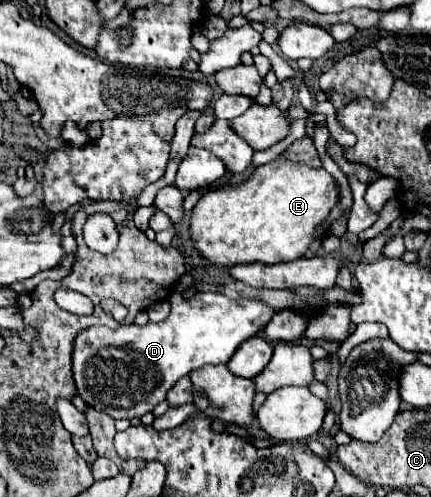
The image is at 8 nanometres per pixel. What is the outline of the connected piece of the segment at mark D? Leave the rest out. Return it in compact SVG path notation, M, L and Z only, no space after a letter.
M173 292L171 298L171 314L167 320L153 324L147 322L145 326L137 324L121 324L119 328L111 330L107 326L93 326L83 330L75 338L75 352L73 352L73 378L77 384L79 396L93 406L95 410L103 410L105 414L119 418L141 418L143 414L151 412L159 402L165 400L167 390L189 372L203 368L205 364L227 364L233 352L239 348L241 342L255 336L275 314L269 306L261 300L247 300L237 298L231 300L223 294L213 292L197 292L193 298L183 300L181 294Z

